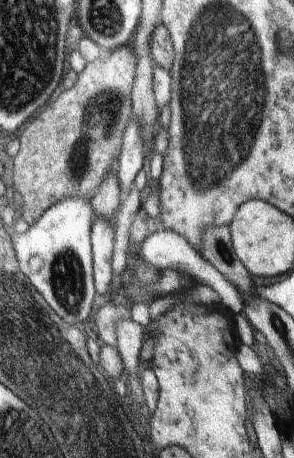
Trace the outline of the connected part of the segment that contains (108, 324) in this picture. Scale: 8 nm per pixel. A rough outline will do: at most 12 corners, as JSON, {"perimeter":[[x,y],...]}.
{"perimeter":[[104,305],[91,331],[119,345],[119,322],[131,319],[128,306]]}

